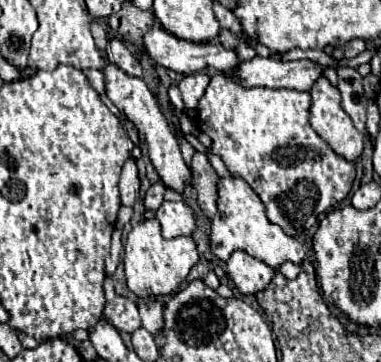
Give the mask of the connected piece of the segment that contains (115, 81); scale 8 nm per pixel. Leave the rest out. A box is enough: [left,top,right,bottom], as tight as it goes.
[101,64,191,192]

